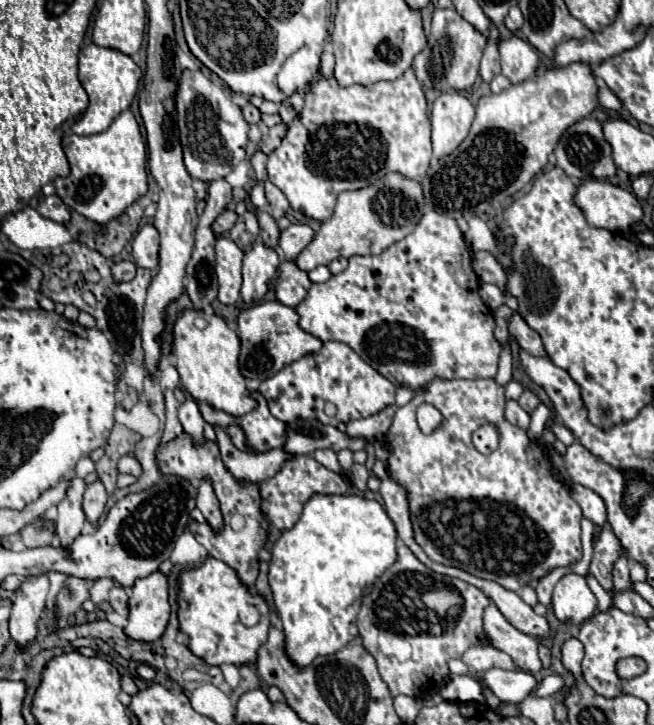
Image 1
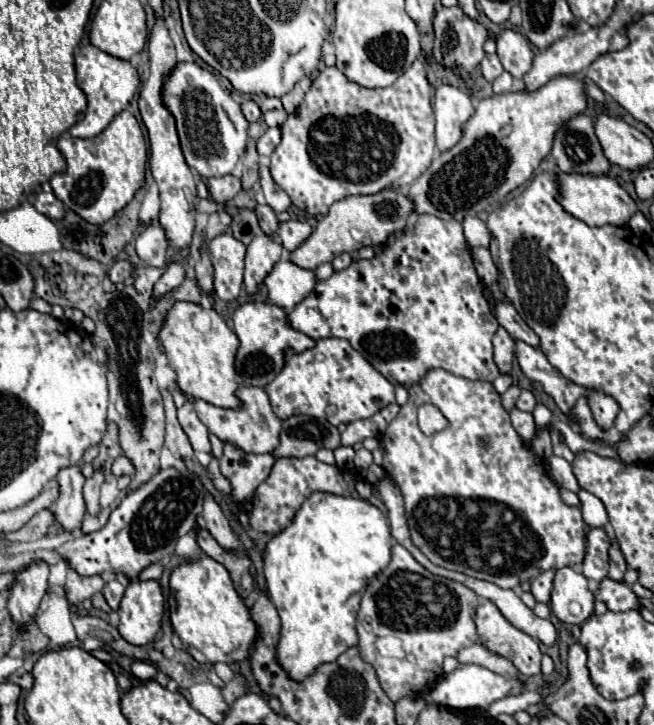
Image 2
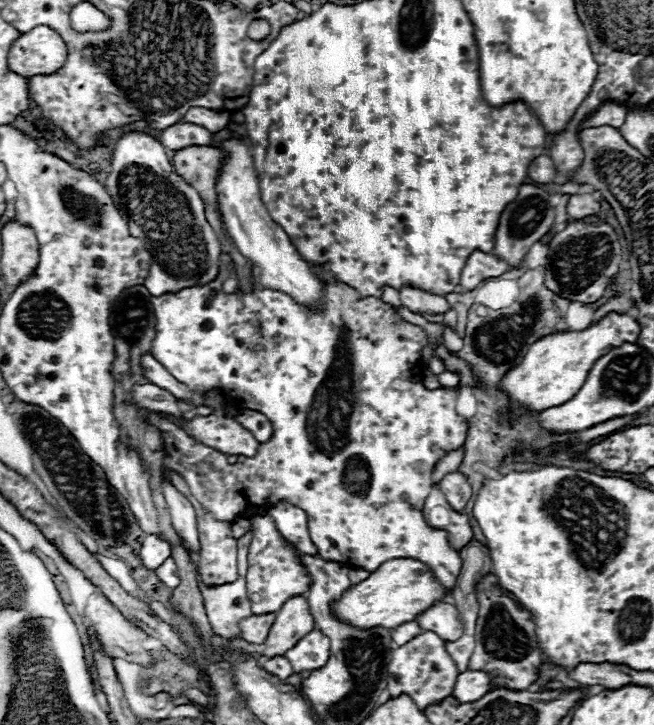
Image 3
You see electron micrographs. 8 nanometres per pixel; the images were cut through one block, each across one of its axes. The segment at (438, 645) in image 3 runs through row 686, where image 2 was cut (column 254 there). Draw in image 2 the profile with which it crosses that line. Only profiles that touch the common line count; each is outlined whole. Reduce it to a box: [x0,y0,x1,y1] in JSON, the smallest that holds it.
[194,385,282,454]

